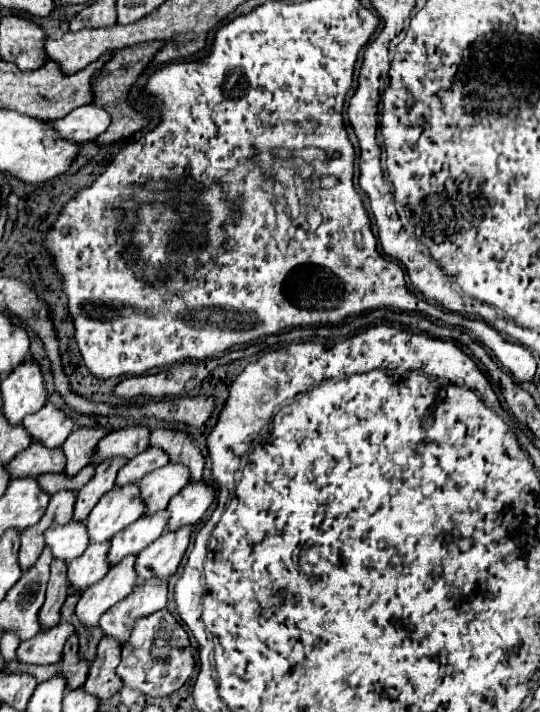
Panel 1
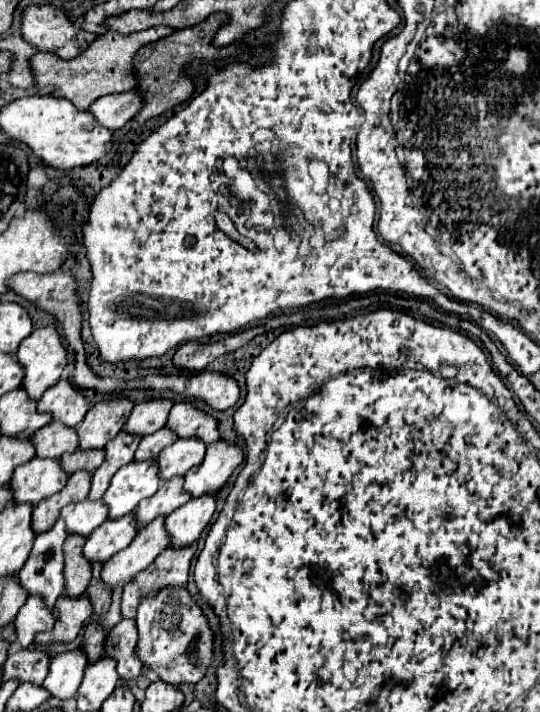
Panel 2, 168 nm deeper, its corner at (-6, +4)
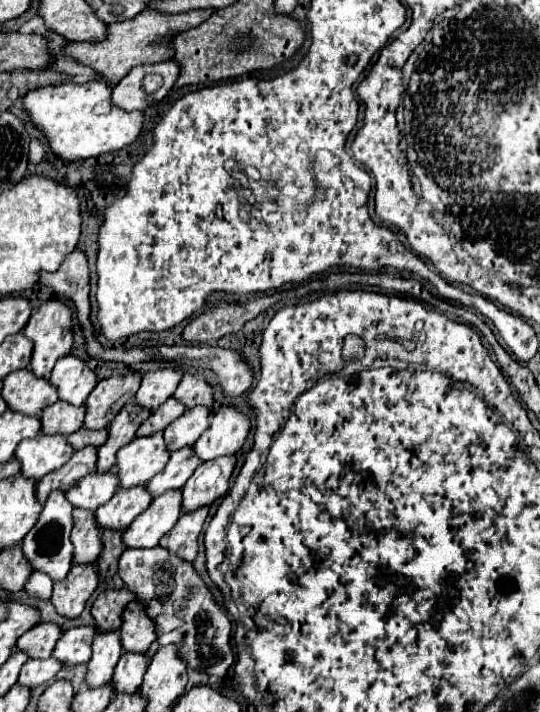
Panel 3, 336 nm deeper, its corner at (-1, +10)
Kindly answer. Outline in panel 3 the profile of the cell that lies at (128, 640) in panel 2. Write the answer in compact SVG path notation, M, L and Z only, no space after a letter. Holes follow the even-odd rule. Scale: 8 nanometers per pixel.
M129 602L129 606L121 614L123 622L119 628L121 646L125 652L139 652L145 654L151 642L157 638L155 626L149 620L149 616L143 612L143 606L139 602Z

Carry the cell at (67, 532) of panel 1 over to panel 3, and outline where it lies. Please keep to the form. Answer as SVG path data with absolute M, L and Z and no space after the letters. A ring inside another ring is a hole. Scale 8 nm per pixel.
M113 472L107 474L89 474L81 478L71 490L65 492L65 498L71 506L95 512L101 504L109 502L111 496L117 492L117 478Z

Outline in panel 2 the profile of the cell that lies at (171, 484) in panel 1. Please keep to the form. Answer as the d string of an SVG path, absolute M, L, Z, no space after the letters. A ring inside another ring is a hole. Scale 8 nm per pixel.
M178 438L174 444L166 446L160 456L160 480L166 482L172 476L184 476L192 466L200 464L204 458L206 446L200 438Z

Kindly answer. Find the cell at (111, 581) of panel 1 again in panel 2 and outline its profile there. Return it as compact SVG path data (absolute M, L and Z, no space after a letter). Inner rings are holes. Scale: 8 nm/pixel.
M158 516L148 526L144 526L128 548L116 552L102 570L102 580L108 586L118 586L120 582L132 582L138 572L154 562L154 558L168 548L170 536L164 528L164 516Z

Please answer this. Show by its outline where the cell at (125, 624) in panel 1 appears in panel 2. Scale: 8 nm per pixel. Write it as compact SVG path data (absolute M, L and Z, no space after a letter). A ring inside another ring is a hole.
M192 542L182 548L166 548L146 570L138 572L136 578L124 588L122 616L136 618L136 608L140 604L140 598L158 592L158 588L186 586L190 562L196 554L196 546L198 542Z

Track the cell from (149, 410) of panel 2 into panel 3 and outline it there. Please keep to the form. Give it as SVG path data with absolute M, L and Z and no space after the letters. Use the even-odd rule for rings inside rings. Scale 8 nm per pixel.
M155 370L143 376L141 388L135 394L135 402L147 410L157 410L157 406L165 404L171 396L173 390L181 382L181 370Z

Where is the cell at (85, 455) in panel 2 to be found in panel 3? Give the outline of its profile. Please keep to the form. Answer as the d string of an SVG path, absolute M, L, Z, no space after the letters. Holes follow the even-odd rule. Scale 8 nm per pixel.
M85 428L73 432L67 438L67 442L73 446L73 450L81 450L85 446L99 448L101 444L105 444L105 440L107 440L107 430L85 430Z

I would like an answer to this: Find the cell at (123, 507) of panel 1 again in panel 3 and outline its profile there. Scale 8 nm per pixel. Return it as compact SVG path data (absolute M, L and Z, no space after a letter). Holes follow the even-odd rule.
M161 432L145 438L135 438L135 442L123 446L117 452L115 476L119 480L119 488L129 490L147 484L165 468L167 462L169 454Z

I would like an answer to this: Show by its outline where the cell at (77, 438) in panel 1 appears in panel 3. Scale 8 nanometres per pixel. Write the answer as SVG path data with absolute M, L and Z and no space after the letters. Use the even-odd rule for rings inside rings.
M139 374L129 376L111 376L101 380L85 402L85 428L103 430L119 414L121 406L133 398L141 382Z

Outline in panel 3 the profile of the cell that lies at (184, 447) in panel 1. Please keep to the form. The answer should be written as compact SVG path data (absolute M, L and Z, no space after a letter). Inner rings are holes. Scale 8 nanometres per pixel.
M195 374L183 376L173 398L177 398L177 402L181 402L185 408L191 408L191 406L205 406L209 410L213 408L213 392L209 384Z

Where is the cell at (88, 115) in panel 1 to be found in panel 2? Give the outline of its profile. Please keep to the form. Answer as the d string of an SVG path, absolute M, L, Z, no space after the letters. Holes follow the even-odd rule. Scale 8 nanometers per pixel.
M130 90L130 92L108 94L108 96L98 98L90 106L90 112L98 120L98 124L102 124L110 130L118 130L124 124L128 124L142 110L142 106L144 106L142 92Z

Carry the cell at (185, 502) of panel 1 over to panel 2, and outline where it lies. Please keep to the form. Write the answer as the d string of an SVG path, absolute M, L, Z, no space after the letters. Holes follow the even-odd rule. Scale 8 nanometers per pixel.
M224 440L210 444L202 464L190 468L190 472L186 474L186 492L190 492L192 496L202 496L206 492L220 490L230 474L242 464L242 460L244 452L240 446Z

